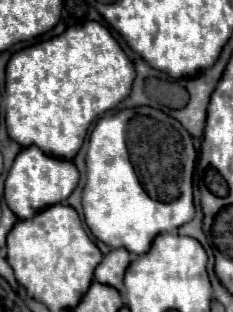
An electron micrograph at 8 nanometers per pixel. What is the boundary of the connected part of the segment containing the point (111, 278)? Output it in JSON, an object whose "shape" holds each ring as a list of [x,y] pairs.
{"shape":[[[125,248],[111,250],[95,268],[95,280],[101,284],[111,284],[117,290],[123,290],[123,272],[129,262],[131,254]]]}

